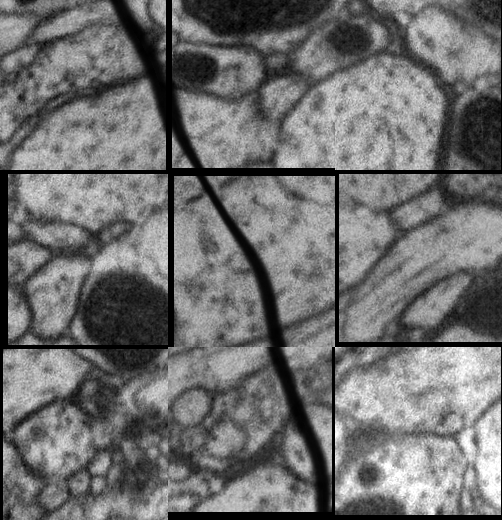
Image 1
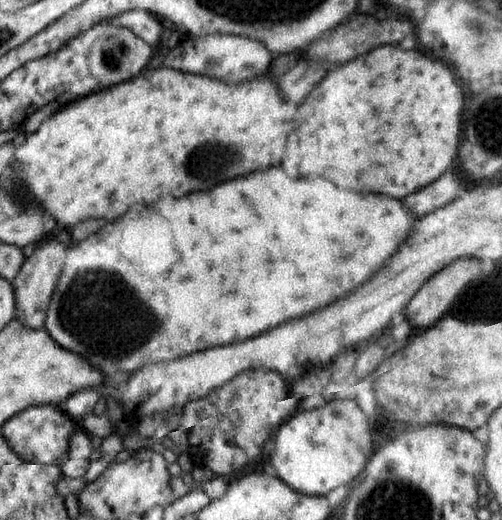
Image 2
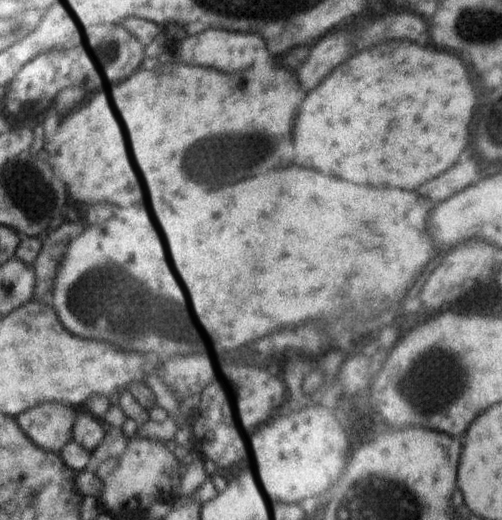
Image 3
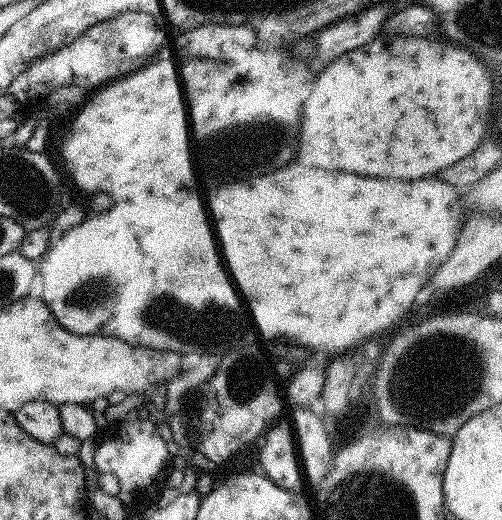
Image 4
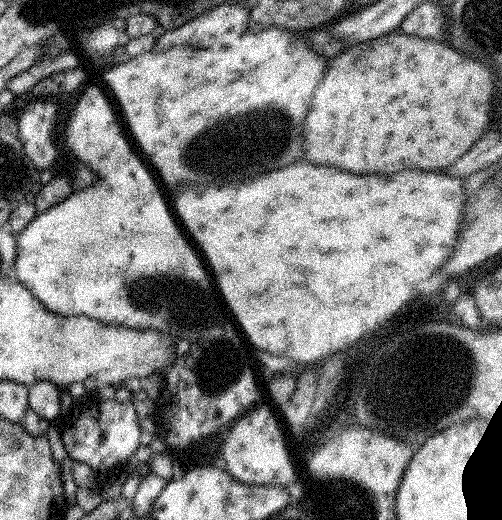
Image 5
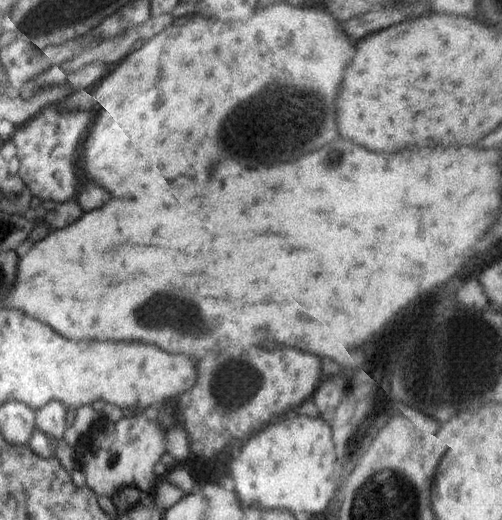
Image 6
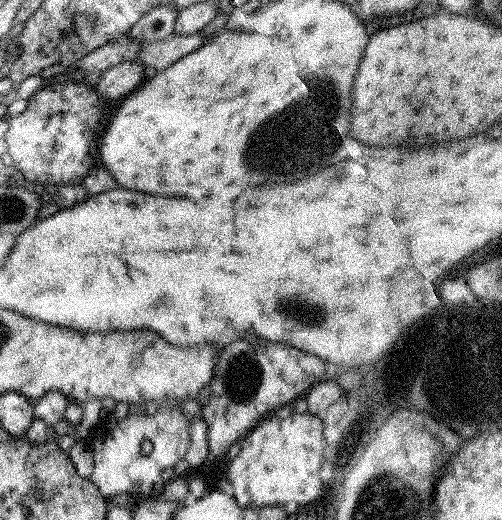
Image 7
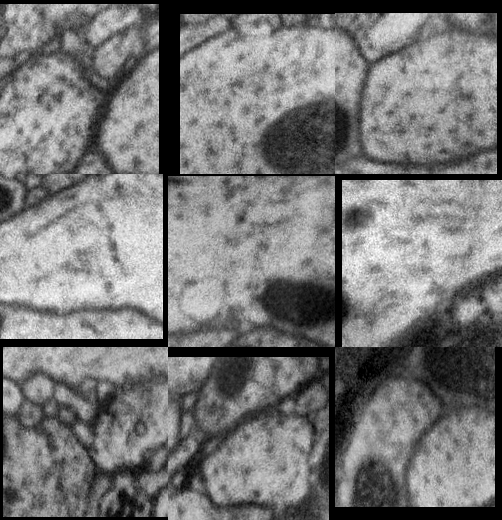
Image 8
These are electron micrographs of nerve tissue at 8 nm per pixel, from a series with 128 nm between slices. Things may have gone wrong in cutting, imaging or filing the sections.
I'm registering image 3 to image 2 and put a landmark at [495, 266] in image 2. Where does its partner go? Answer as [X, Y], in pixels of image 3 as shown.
[498, 266]

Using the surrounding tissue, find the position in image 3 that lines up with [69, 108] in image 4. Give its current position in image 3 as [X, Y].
[71, 106]

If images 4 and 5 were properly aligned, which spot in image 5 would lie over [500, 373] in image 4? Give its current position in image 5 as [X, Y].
[477, 382]

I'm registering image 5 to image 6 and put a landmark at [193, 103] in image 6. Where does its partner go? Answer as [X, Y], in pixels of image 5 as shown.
[172, 118]

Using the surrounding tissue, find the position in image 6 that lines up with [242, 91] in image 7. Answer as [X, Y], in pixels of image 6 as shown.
[222, 65]

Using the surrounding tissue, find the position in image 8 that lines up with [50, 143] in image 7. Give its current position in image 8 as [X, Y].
[27, 142]

